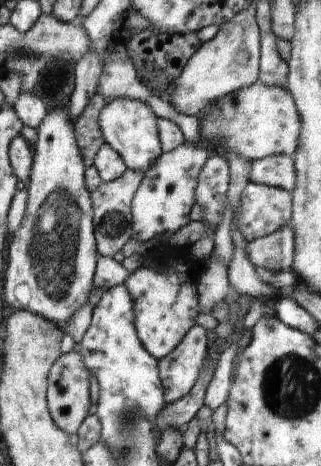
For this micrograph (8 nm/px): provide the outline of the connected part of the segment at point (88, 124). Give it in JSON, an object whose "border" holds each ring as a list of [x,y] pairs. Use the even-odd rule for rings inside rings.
{"border":[[[96,93],[90,100],[81,115],[74,121],[74,134],[76,136],[81,136],[81,155],[83,161],[85,162],[85,167],[89,168],[95,164],[96,157],[98,153],[101,152],[101,148],[107,144],[104,140],[104,134],[102,133],[102,128],[100,124],[101,112],[104,110],[105,106],[108,104],[108,100],[103,96],[103,94]]]}

